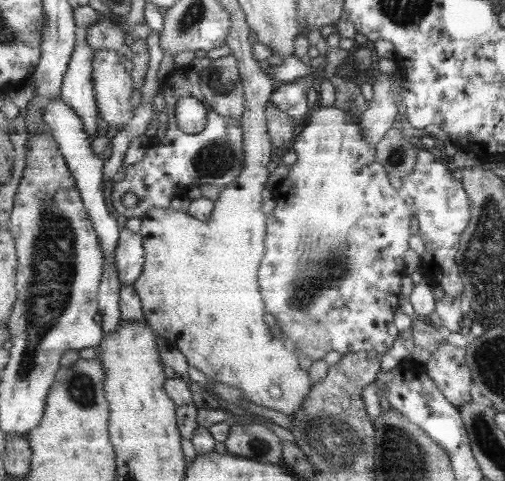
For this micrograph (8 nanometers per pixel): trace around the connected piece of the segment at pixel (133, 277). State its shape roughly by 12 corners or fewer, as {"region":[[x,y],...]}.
{"region":[[121,230],[115,262],[122,284],[134,285],[145,269],[145,243]]}

